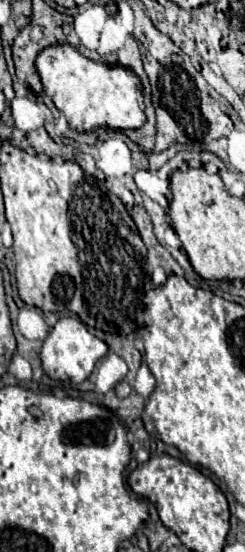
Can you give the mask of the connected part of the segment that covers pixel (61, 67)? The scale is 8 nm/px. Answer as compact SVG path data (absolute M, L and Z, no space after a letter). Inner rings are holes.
M72 45L46 47L36 59L42 77L44 93L64 113L74 131L94 131L98 127L110 129L140 129L146 123L144 95L140 79L120 65L94 63L80 55Z

